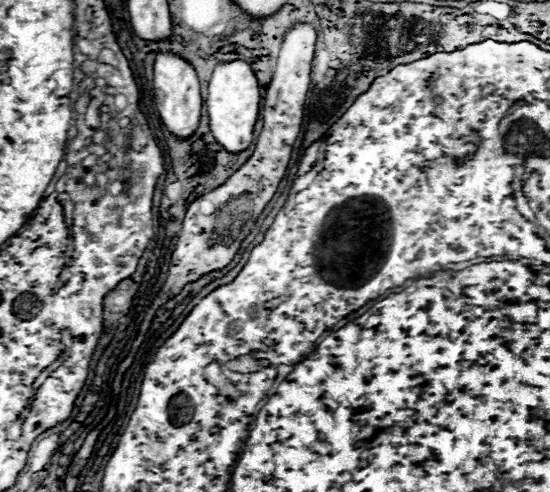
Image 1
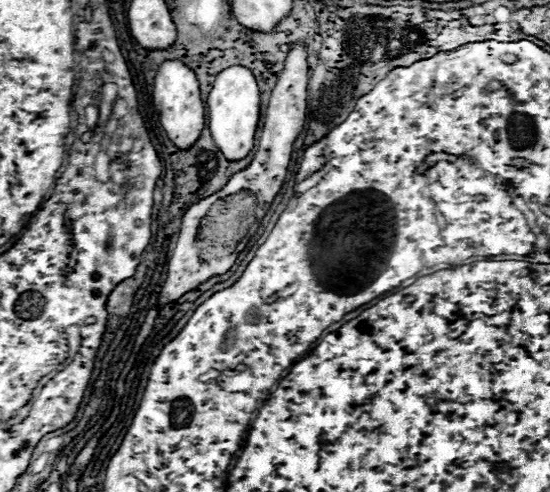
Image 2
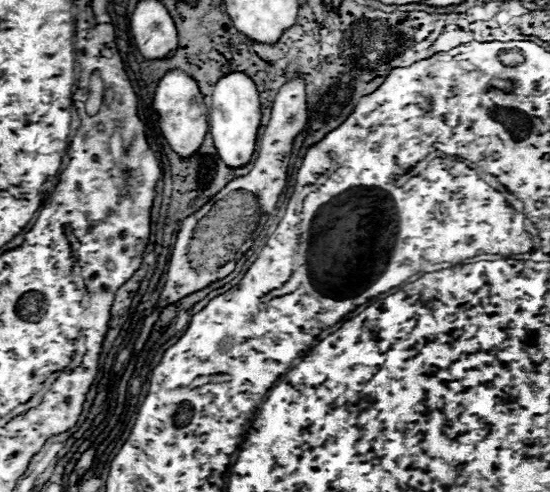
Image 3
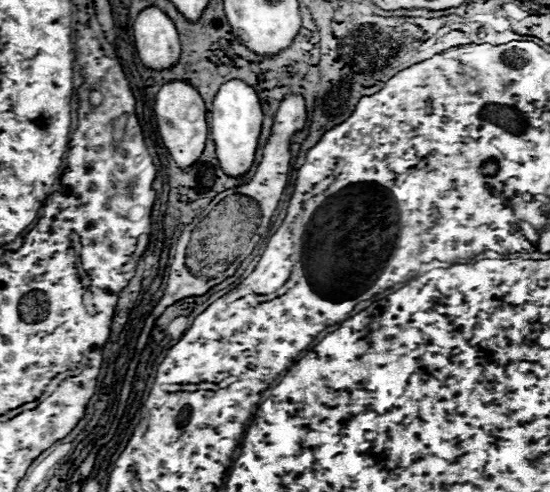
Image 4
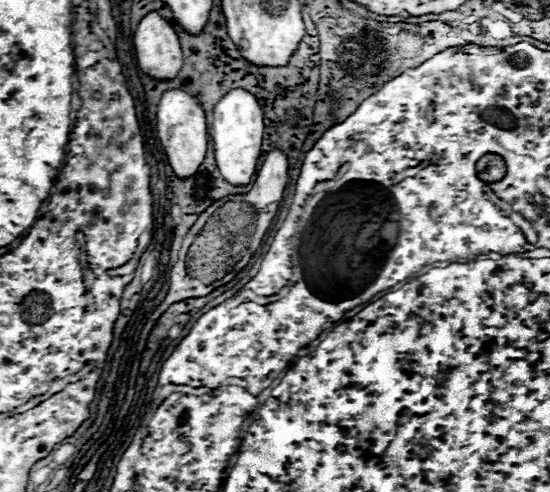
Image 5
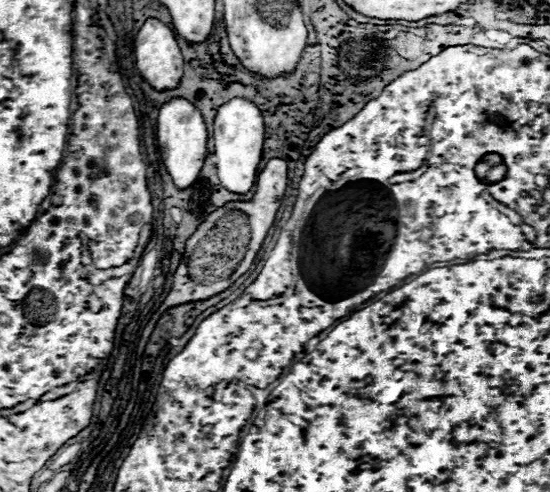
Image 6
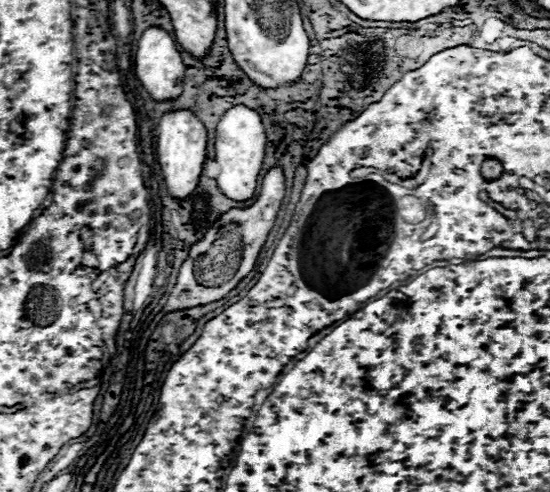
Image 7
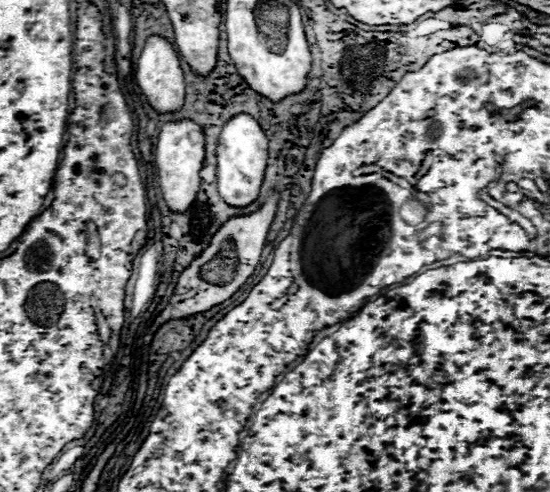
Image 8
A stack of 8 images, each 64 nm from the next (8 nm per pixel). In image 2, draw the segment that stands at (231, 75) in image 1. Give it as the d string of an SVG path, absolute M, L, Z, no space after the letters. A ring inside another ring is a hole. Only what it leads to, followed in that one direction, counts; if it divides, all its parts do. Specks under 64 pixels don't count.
M238 64L220 70L206 98L206 112L208 112L208 128L220 152L224 152L228 160L244 158L254 146L254 132L260 118L260 90L254 74Z

